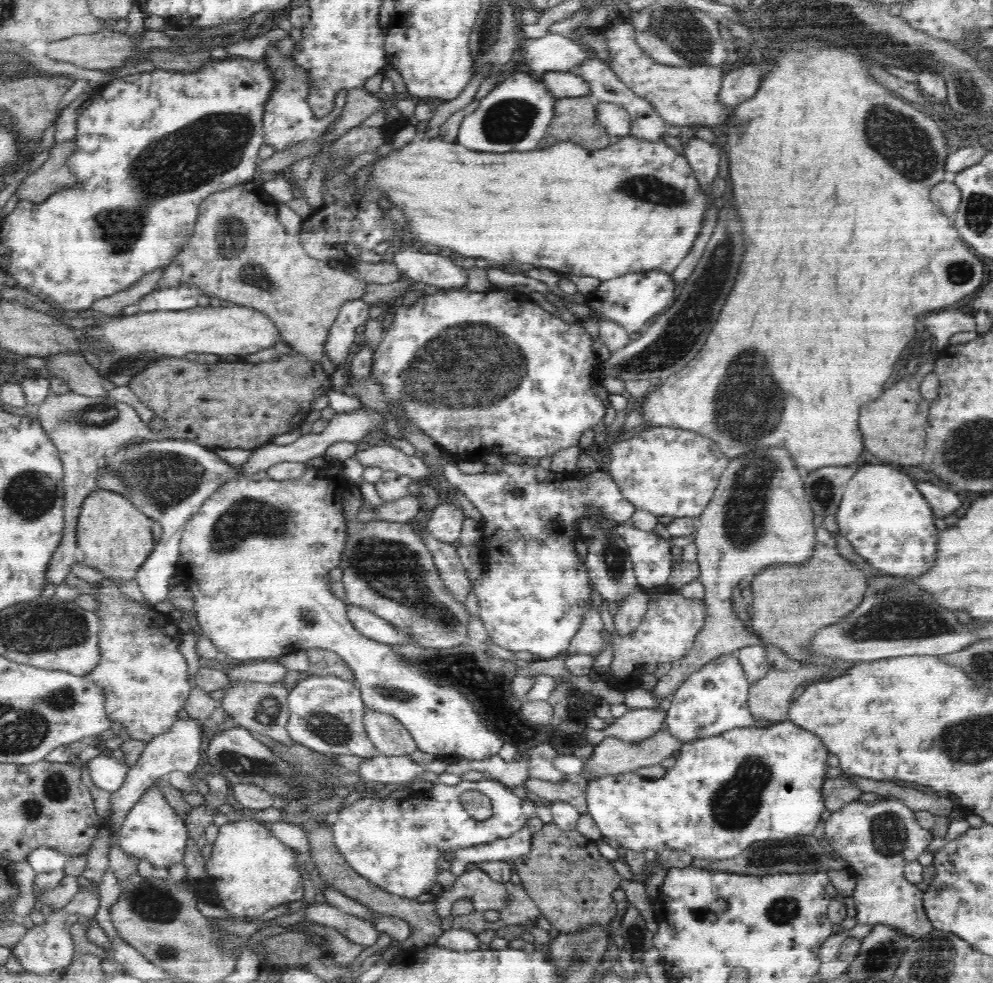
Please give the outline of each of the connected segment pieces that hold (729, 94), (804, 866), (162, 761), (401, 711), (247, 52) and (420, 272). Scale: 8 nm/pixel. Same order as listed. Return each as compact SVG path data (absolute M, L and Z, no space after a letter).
M761 59L759 64L745 62L738 69L725 74L718 92L720 103L736 106L752 98L758 92L760 82L764 78L764 64L766 59Z
M794 835L786 839L770 838L750 844L736 858L732 860L706 860L695 857L692 866L708 868L708 870L726 870L726 872L744 872L754 876L764 877L768 874L794 874L794 872L830 872L830 870L845 870L848 863L834 850L825 839L818 839L812 835Z
M189 717L187 720L176 719L169 731L163 732L153 739L150 739L138 762L136 762L134 766L129 767L124 784L110 795L109 812L111 812L111 814L107 821L105 821L105 826L108 827L108 829L114 828L114 826L110 826L110 820L113 820L114 824L122 824L128 812L132 810L132 806L140 800L140 796L152 785L156 784L160 778L163 778L174 770L180 770L185 773L198 770L203 763L200 746L202 744L202 736L204 735L205 733L202 732L202 725L198 723L198 719Z
M340 461L335 462L332 467L312 467L306 464L305 468L307 469L303 472L303 475L297 479L272 480L268 478L268 475L261 480L252 480L251 476L230 478L228 482L224 482L224 484L220 484L216 488L216 492L200 505L199 511L192 515L192 518L186 523L179 546L180 560L176 563L175 568L178 578L180 578L180 584L193 594L193 608L196 611L200 627L204 631L204 636L216 646L218 651L242 662L275 660L277 657L282 657L293 651L312 651L313 649L333 651L355 673L356 685L361 691L364 706L396 717L410 731L417 748L423 753L429 753L440 759L458 757L465 761L487 760L497 755L503 748L504 743L495 732L488 730L480 714L473 709L470 699L466 698L461 690L452 686L451 683L440 682L440 680L434 680L428 675L424 675L420 668L412 666L408 661L402 659L400 655L396 655L390 645L365 638L348 621L348 604L330 591L330 583L327 580L327 576L330 570L338 567L340 560L342 560L342 552L344 552L346 538L348 538L348 523L344 522L344 515L342 515L342 500L344 500L344 494L348 490L355 488L356 485L355 483L350 483L348 476L344 474L344 463Z
M279 27L276 29L272 28L261 36L229 44L225 47L225 50L234 57L242 57L252 62L258 62L258 60L265 60L267 48L270 43L282 40L282 38L288 37L289 34L290 31L285 31Z
M408 242L401 244L401 248L404 250L394 255L393 264L411 280L443 288L445 291L466 285L466 272L452 264L450 258L420 252L416 250L416 244Z

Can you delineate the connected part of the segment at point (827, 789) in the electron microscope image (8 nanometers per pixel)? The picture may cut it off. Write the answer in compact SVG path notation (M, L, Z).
M844 777L827 778L822 784L825 809L832 812L850 808L862 793L862 789Z

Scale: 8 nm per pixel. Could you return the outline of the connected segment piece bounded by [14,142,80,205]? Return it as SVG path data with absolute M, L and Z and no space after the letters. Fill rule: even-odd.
M62 142L62 144L56 144L54 150L46 156L50 156L50 160L46 160L44 164L36 172L26 176L20 182L18 189L14 195L19 199L20 204L40 204L44 203L52 194L56 192L64 191L65 188L78 186L78 178L72 174L71 170L68 170L67 164L65 164L76 152L76 144L74 142Z

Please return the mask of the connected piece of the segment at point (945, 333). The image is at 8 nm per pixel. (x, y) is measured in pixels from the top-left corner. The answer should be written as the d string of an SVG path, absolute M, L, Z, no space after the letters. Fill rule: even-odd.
M960 310L950 312L932 312L922 314L919 324L930 326L930 334L934 334L936 342L948 344L948 340L958 332L976 331L976 321L973 314L966 314Z

